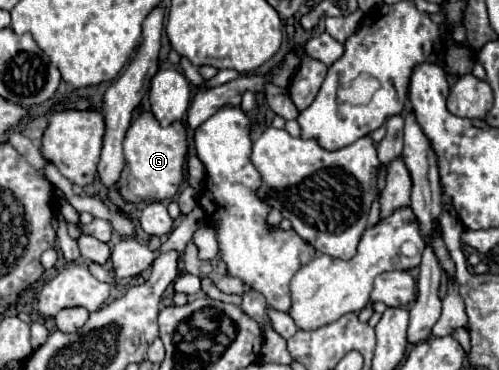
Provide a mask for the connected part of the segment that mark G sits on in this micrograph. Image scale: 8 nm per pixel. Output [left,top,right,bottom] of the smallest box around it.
[117,112,187,204]

